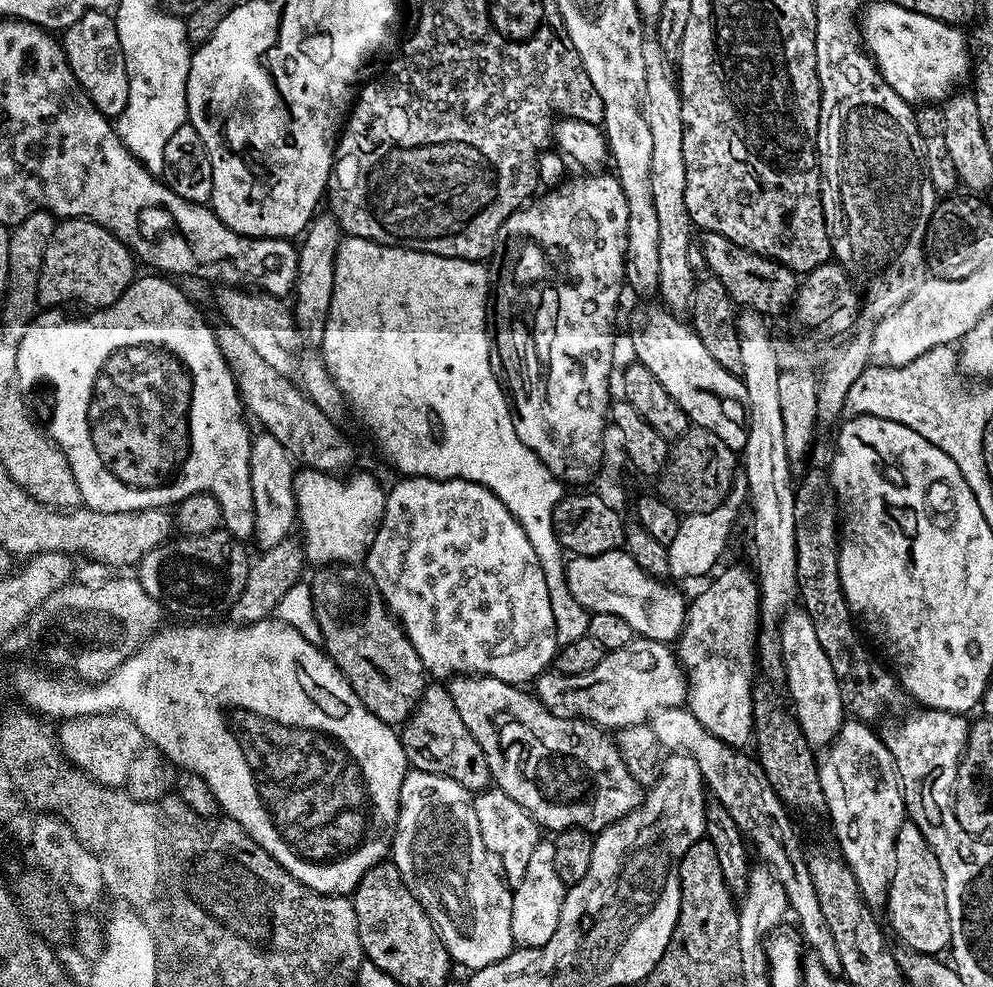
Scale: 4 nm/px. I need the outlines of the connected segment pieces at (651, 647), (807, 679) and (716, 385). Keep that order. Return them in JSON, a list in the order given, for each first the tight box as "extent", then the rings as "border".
[{"extent":[534,638,688,730],"border":[[[634,638],[626,646],[622,646],[622,650],[614,650],[613,652],[605,652],[602,662],[598,662],[598,666],[594,666],[594,670],[590,670],[590,674],[574,674],[573,676],[562,676],[555,671],[548,670],[536,677],[534,681],[534,695],[545,708],[548,708],[555,716],[566,716],[577,720],[586,720],[589,724],[596,725],[597,728],[605,730],[619,730],[626,727],[632,727],[635,724],[643,724],[651,717],[652,712],[663,707],[678,707],[688,699],[688,682],[686,679],[685,669],[680,667],[680,662],[675,651],[672,652],[667,643],[663,640],[646,640],[643,638]]]},{"extent":[778,606,846,746],"border":[[[796,606],[784,615],[778,629],[780,634],[780,653],[784,659],[783,683],[788,684],[788,696],[792,699],[791,711],[794,713],[800,729],[809,744],[827,746],[840,733],[840,727],[846,723],[846,709],[826,650],[818,643],[818,634],[814,631],[814,622],[804,612],[803,607]]]},{"extent":[632,306,748,450],"border":[[[663,306],[648,308],[644,312],[644,317],[640,320],[640,325],[632,332],[632,348],[636,351],[635,359],[666,386],[666,394],[682,406],[682,410],[688,415],[689,421],[695,427],[710,430],[710,434],[718,434],[726,446],[734,450],[743,450],[748,438],[748,399],[746,398],[746,386],[743,379],[737,373],[726,370],[714,362],[714,358],[706,351],[706,346],[702,346],[702,338],[696,336],[696,331],[687,323],[684,324],[679,315],[673,314]]]}]

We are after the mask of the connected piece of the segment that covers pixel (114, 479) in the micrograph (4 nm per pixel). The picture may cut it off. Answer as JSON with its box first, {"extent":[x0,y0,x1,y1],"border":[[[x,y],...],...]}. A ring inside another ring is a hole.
{"extent":[16,274,254,538],"border":[[[160,274],[141,275],[133,279],[132,284],[114,303],[103,311],[96,310],[85,320],[71,320],[63,316],[60,310],[44,310],[19,333],[16,344],[18,354],[18,382],[25,390],[48,387],[52,391],[52,432],[50,439],[57,448],[64,451],[68,465],[72,467],[74,478],[78,482],[80,499],[83,507],[93,508],[99,512],[137,512],[147,508],[166,508],[180,505],[191,495],[211,493],[220,503],[222,524],[227,531],[237,538],[252,536],[254,530],[254,494],[250,482],[250,458],[252,457],[252,440],[248,428],[240,417],[242,399],[236,387],[236,380],[228,368],[226,358],[216,341],[215,331],[200,317],[200,312],[188,301],[188,296],[171,279]],[[76,396],[89,396],[97,404],[72,404]]]}

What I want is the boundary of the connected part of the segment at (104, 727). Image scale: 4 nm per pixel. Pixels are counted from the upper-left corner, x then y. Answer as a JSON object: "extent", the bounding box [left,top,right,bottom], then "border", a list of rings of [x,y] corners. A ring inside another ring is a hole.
{"extent":[58,712,146,788],"border":[[[99,712],[93,716],[59,721],[58,743],[64,759],[72,767],[85,772],[91,780],[97,780],[108,788],[120,788],[126,782],[134,754],[145,747],[146,741],[142,730],[138,730],[129,716],[122,716],[119,712]]]}

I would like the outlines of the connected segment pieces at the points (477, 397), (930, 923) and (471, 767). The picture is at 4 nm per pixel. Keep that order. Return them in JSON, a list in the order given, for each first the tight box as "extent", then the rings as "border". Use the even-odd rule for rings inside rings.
[{"extent":[322,235,589,646],"border":[[[345,235],[336,251],[336,265],[334,266],[334,294],[330,302],[330,314],[326,322],[324,339],[322,341],[322,359],[334,382],[343,392],[345,401],[360,411],[364,424],[376,435],[376,444],[380,452],[400,471],[401,477],[428,476],[431,480],[469,480],[486,486],[502,503],[508,507],[510,514],[530,538],[530,546],[534,546],[534,554],[538,554],[542,570],[546,574],[546,586],[550,594],[550,610],[554,610],[554,630],[557,645],[563,646],[575,642],[577,638],[588,635],[589,613],[577,600],[572,598],[568,589],[566,575],[566,553],[560,546],[560,540],[554,530],[552,511],[558,502],[566,495],[566,488],[556,475],[547,468],[536,455],[528,449],[518,438],[512,425],[510,400],[502,387],[497,369],[494,367],[494,345],[490,339],[490,272],[483,263],[475,260],[459,260],[449,256],[439,256],[429,252],[421,252],[418,248],[402,248],[390,244],[379,244],[366,238]]]},{"extent":[887,822,950,954],"border":[[[911,822],[903,824],[896,835],[896,861],[888,887],[887,912],[887,927],[890,932],[892,927],[891,935],[896,935],[905,949],[932,954],[937,951],[936,940],[950,941],[950,914],[946,910],[942,869],[922,830]]]},{"extent":[398,682,492,794],"border":[[[432,682],[425,687],[422,698],[398,735],[409,765],[415,771],[454,778],[454,782],[470,794],[483,792],[492,784],[486,754],[482,754],[482,746],[478,746],[474,734],[466,730],[466,722],[462,722],[462,714],[458,714],[458,706],[454,706],[454,698],[443,683]]]}]

